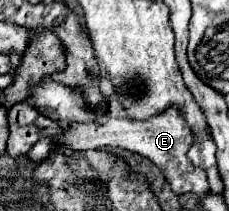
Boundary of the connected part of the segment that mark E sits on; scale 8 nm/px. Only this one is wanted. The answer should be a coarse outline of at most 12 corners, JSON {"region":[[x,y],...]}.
{"region":[[179,108],[147,122],[65,124],[75,150],[119,146],[153,160],[175,194],[205,194]]}

